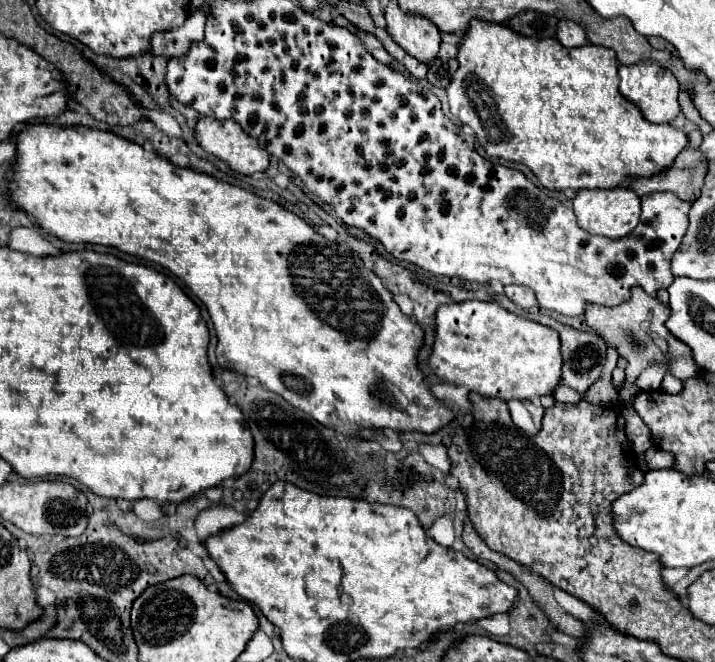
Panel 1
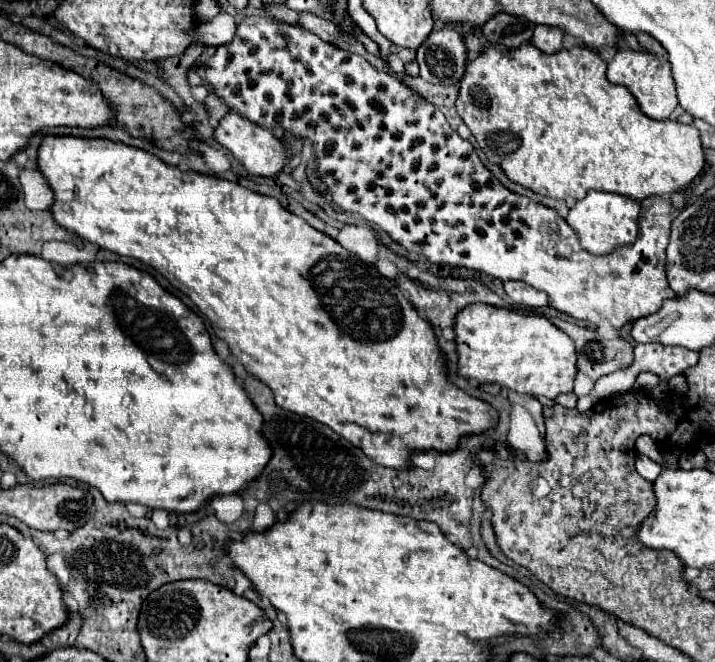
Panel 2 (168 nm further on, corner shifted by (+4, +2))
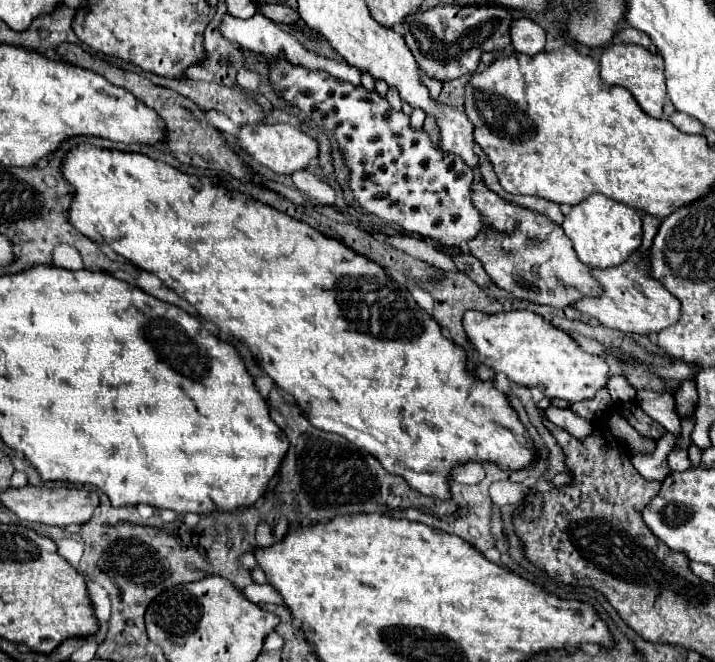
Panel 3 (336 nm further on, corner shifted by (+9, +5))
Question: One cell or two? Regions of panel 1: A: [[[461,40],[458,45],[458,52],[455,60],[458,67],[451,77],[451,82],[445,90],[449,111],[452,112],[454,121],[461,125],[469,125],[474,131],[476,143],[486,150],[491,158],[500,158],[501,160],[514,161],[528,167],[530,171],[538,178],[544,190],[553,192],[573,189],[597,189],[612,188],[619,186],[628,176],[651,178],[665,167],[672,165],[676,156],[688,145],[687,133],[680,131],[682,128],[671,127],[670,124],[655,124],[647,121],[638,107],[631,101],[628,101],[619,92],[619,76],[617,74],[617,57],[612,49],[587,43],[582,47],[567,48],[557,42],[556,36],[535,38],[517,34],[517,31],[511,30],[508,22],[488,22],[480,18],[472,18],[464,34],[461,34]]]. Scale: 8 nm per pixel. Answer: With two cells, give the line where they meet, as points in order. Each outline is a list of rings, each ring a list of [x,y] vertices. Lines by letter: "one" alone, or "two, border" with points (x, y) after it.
A: one

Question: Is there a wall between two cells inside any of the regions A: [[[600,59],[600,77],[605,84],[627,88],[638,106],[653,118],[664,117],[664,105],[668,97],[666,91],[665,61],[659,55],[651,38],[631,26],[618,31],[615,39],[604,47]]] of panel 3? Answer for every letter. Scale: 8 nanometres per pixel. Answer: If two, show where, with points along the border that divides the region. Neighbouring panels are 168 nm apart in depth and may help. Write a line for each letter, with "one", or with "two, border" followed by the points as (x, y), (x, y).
A: two, border (614, 39), (642, 45), (652, 53), (658, 54)

